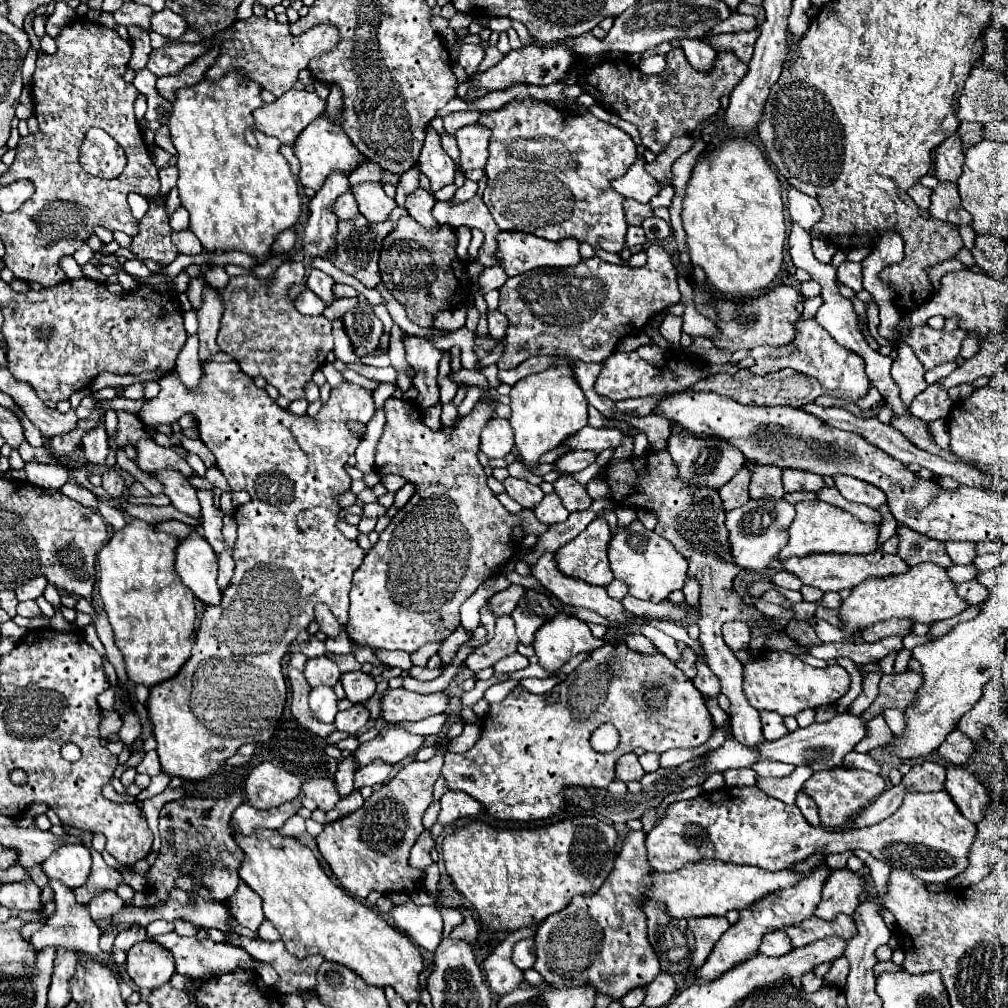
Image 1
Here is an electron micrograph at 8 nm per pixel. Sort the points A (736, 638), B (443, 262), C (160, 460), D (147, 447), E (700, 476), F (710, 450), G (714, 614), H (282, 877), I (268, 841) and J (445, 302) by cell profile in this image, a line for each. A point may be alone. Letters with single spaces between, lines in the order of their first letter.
A
B J
C D
E F
G
H I

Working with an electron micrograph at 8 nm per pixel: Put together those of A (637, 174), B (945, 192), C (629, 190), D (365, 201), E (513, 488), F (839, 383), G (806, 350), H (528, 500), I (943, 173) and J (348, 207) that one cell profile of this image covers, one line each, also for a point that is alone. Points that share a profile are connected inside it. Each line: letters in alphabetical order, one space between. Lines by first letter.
A C
B
D
E H
F G
I
J

